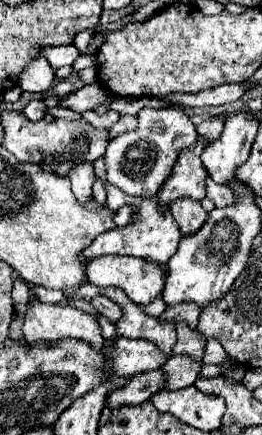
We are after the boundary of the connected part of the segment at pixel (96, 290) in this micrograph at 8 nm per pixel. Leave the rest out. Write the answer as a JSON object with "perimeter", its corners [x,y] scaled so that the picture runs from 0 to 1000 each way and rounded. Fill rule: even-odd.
{"perimeter":[[[321,651],[290,671],[290,687],[347,692],[370,678],[408,678],[469,710],[469,738],[439,747],[447,770],[485,779],[569,779],[584,784],[630,816],[660,811],[660,793],[676,784],[668,743],[622,743],[607,729],[561,724],[538,701],[508,697],[473,669],[447,660],[382,662],[344,651]]]}

